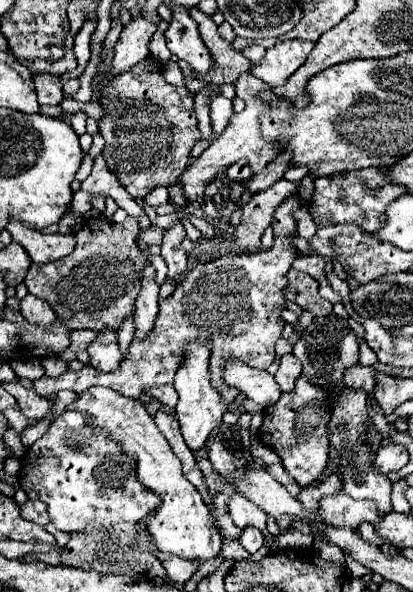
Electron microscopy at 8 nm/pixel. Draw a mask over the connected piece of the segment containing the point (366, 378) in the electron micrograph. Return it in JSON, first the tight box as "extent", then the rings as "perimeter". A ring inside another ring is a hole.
{"extent":[345,363,375,395],"perimeter":[[[357,363],[357,367],[353,367],[353,371],[349,371],[349,375],[345,375],[345,383],[353,389],[363,389],[369,395],[373,395],[375,371],[373,371],[373,367],[361,367]]]}

